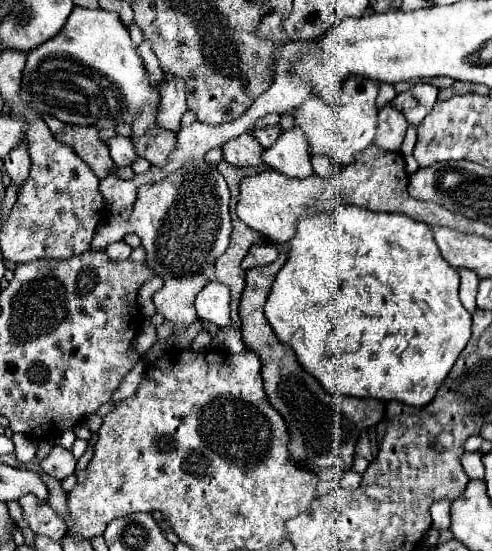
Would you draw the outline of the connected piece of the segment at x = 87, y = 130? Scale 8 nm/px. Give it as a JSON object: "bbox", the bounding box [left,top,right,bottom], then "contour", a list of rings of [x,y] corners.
{"bbox":[54,126,116,180],"contour":[[[64,126],[54,134],[56,140],[74,148],[74,152],[90,166],[90,170],[102,180],[108,174],[116,172],[116,164],[112,162],[106,144],[98,138],[98,128],[94,126]]]}

